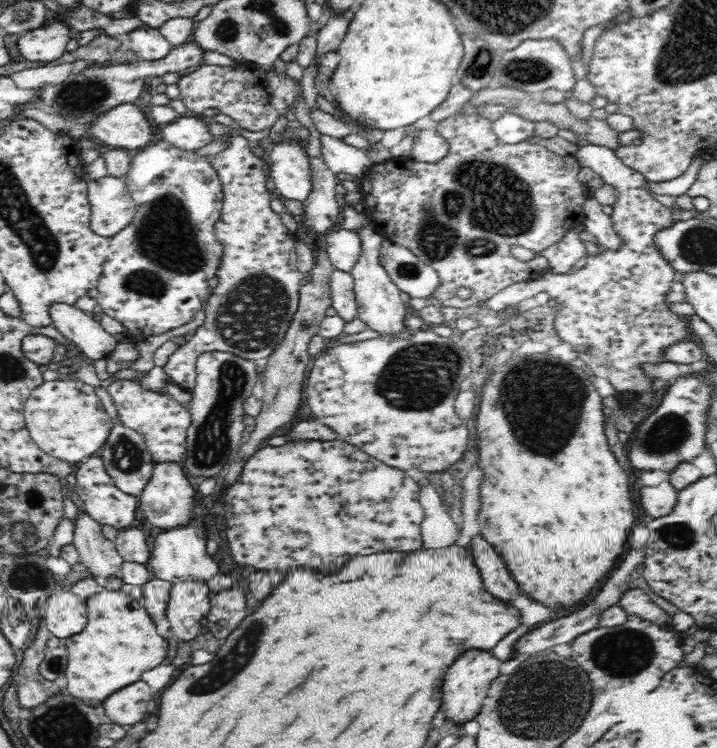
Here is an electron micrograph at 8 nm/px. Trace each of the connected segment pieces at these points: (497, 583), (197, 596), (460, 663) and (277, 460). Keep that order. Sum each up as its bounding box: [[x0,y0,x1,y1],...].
[[472,534,521,603],[165,579,210,642],[442,649,503,726],[223,439,425,574]]

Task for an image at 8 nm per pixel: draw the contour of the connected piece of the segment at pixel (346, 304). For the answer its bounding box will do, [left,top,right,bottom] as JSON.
[329,270,357,322]

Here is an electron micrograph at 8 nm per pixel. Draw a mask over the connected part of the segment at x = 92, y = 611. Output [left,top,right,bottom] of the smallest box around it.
[64,589,168,706]

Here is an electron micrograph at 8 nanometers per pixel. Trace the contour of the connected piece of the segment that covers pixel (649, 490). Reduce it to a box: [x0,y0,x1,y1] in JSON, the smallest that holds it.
[639,482,677,519]

